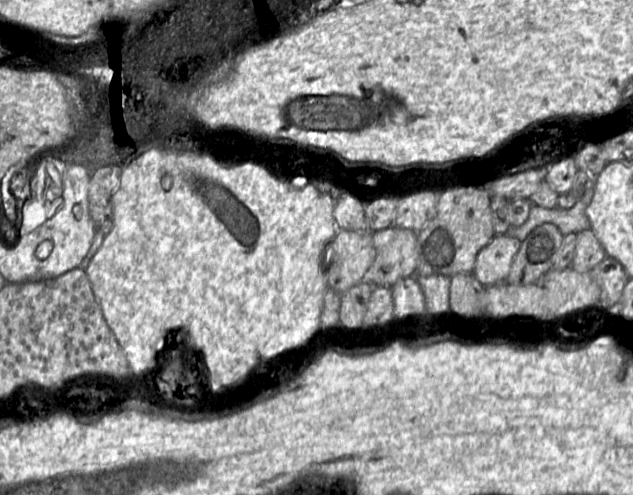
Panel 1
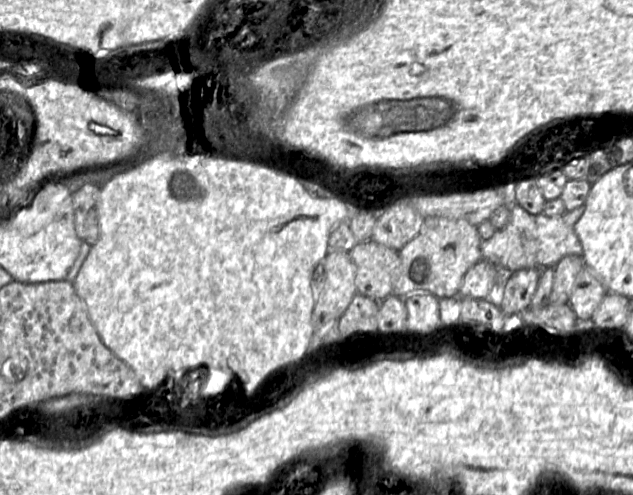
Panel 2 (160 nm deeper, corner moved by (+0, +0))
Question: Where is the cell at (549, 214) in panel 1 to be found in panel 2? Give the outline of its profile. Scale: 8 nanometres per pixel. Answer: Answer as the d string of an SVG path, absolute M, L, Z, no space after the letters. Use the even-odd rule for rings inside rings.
M517 203L510 206L511 216L507 225L496 230L488 240L482 240L482 258L495 267L504 267L511 272L524 268L554 268L565 256L583 256L583 248L574 231L574 225L585 211L585 204L566 211L560 216L532 215Z

